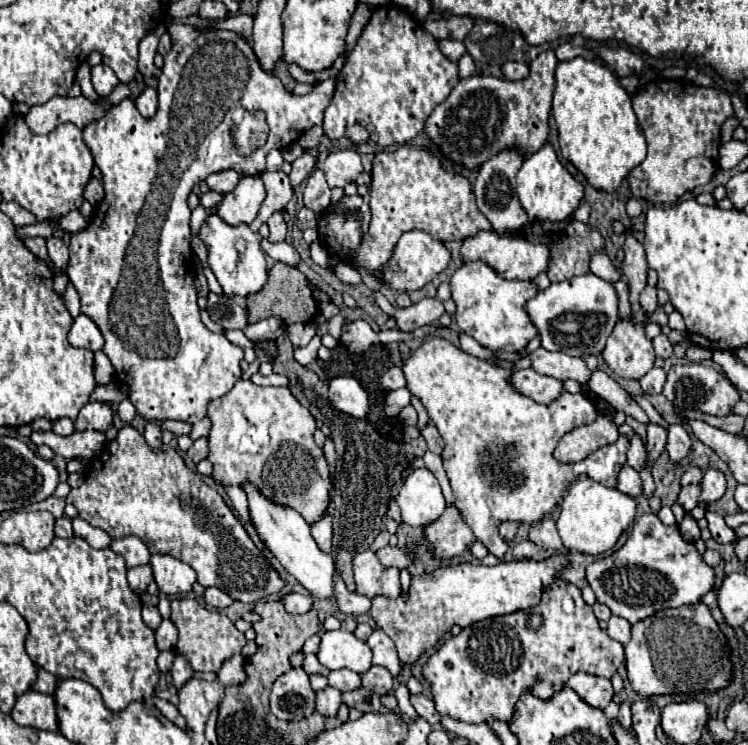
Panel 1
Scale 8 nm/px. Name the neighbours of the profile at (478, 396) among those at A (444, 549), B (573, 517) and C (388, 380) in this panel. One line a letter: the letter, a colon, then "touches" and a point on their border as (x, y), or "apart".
A: touches (465, 521)
B: touches (587, 477)
C: touches (403, 375)

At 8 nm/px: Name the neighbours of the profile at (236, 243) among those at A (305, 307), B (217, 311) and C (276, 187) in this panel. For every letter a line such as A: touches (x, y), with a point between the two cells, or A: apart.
A: touches (260, 289)
B: touches (231, 296)
C: touches (251, 229)

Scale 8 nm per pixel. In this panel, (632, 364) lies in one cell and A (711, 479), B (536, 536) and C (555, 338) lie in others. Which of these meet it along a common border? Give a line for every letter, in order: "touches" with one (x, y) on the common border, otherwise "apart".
A: apart
B: apart
C: touches (609, 336)

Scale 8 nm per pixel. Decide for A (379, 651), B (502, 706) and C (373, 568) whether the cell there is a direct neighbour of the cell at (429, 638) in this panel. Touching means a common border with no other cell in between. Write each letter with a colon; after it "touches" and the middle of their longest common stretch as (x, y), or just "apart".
A: touches (393, 643)
B: touches (514, 611)
C: touches (386, 597)

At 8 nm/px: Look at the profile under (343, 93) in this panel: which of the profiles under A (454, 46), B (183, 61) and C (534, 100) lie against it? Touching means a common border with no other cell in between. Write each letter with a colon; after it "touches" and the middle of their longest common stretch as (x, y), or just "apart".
A: touches (443, 54)
B: touches (329, 102)
C: touches (439, 103)

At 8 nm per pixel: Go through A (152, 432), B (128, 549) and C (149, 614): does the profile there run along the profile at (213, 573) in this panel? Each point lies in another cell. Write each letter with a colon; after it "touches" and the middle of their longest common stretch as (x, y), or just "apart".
A: touches (147, 443)
B: touches (138, 538)
C: apart

